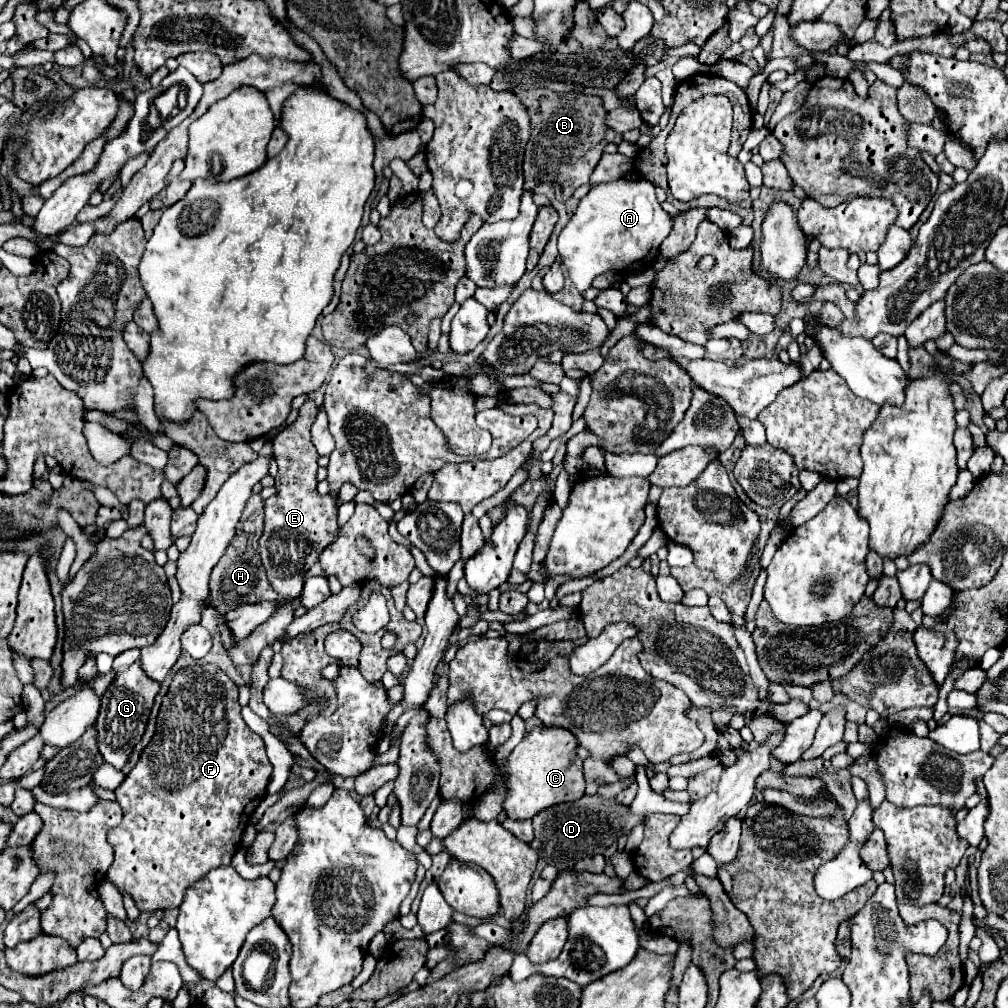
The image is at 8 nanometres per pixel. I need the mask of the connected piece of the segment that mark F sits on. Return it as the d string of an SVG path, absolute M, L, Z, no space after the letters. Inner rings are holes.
M200 666L198 672L182 668L174 674L168 694L162 700L150 744L114 792L124 810L124 818L120 826L108 832L108 842L114 846L114 862L106 872L106 880L114 882L120 892L128 892L138 910L152 912L180 906L192 884L212 868L228 864L240 848L242 832L266 796L266 786L272 776L264 742L246 726L240 710L238 686L218 666Z

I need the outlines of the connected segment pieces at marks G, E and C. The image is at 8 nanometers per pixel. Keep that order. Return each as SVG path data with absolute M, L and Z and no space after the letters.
M132 664L126 670L120 670L116 680L112 682L112 686L108 688L108 692L104 692L102 696L102 708L96 720L96 728L98 728L98 748L100 754L104 756L106 762L110 762L114 768L122 770L122 766L128 760L128 754L132 752L132 746L140 740L140 736L144 734L154 698L160 690L160 684L154 680L148 680L148 676L144 676L140 664Z
M306 400L302 404L302 408L298 410L298 418L278 436L272 438L272 452L274 458L278 462L278 474L276 474L276 494L264 500L264 532L260 536L258 542L258 552L262 556L262 564L268 572L268 580L272 584L272 588L276 588L276 592L280 592L280 600L292 600L296 596L302 594L302 584L304 584L304 576L306 572L318 562L318 556L322 554L322 550L332 544L332 540L336 540L336 532L338 532L338 496L334 494L318 494L316 490L316 470L318 470L318 452L310 440L310 426L312 420L316 416L316 404L314 400Z
M536 726L530 730L524 740L514 748L514 752L508 758L508 772L510 780L508 786L508 798L504 802L504 810L514 820L532 818L540 810L560 804L560 802L572 802L580 800L584 796L586 784L584 784L584 772L582 772L582 760L576 754L578 742L572 732L566 732L564 728L552 728L552 726Z

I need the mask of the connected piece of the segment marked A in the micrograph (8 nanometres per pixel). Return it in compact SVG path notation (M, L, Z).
M620 178L608 184L596 184L588 196L584 196L558 236L558 250L568 278L584 294L596 276L606 272L630 274L650 268L658 258L662 240L670 234L670 214L662 210L654 194L650 180Z

